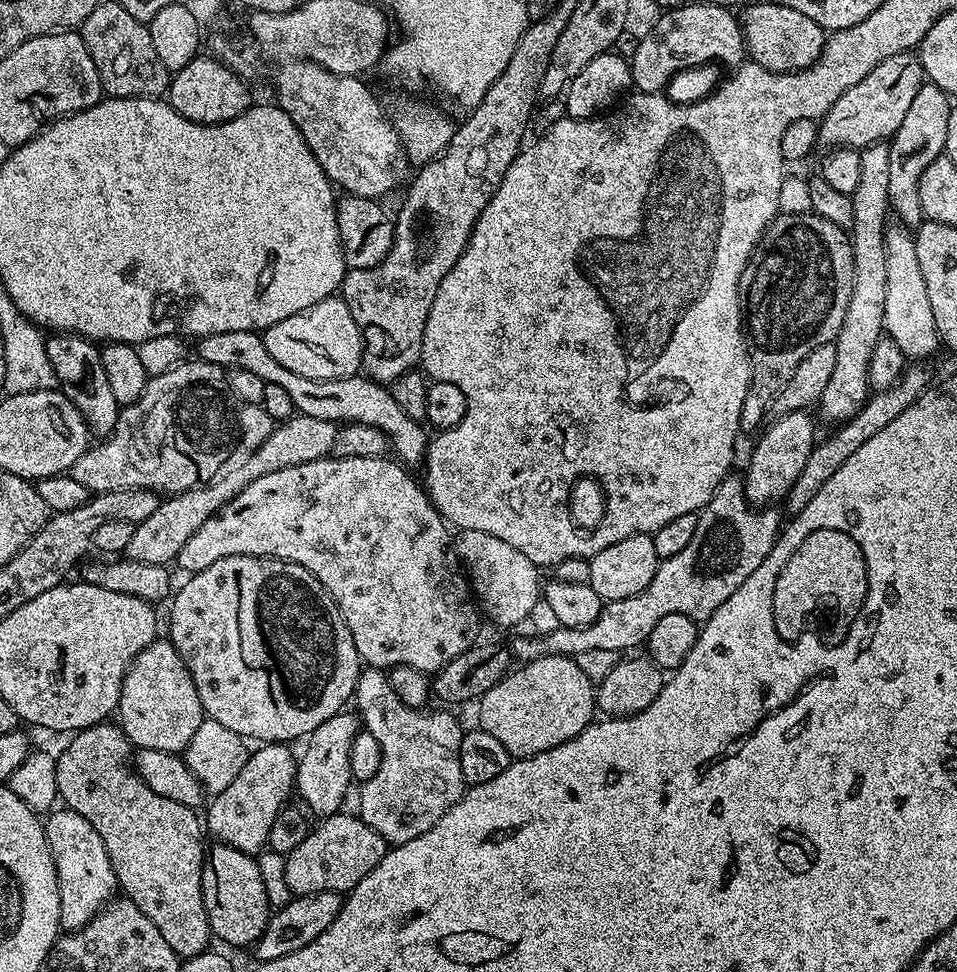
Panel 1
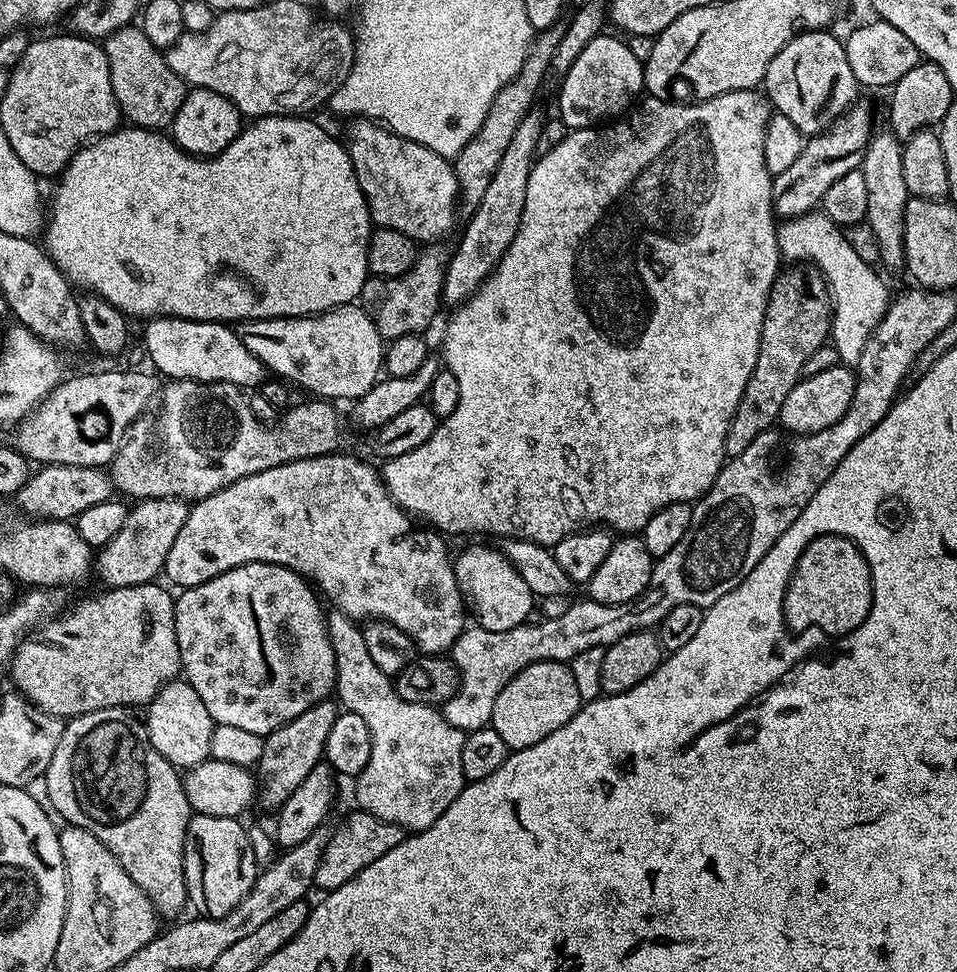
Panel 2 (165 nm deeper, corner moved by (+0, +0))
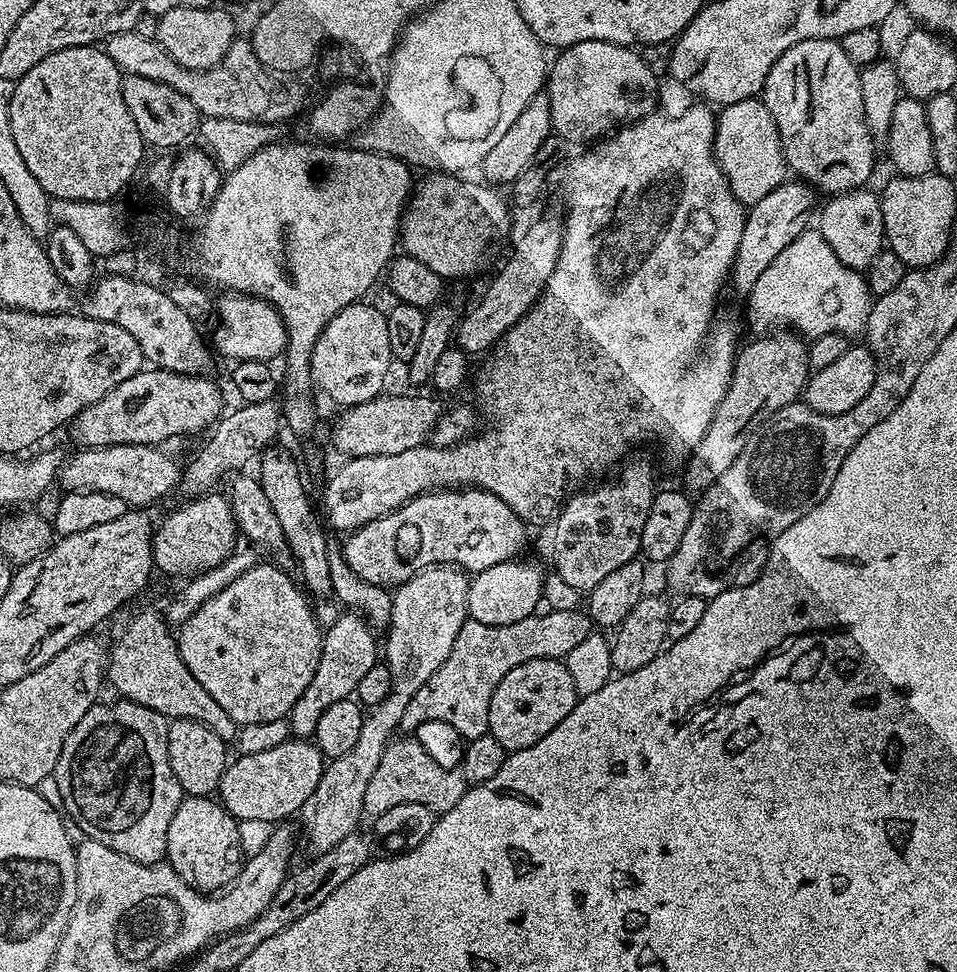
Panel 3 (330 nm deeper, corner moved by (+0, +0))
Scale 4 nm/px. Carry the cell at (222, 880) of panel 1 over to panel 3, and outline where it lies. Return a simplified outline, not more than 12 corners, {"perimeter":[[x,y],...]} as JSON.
{"perimeter":[[185,795],[166,860],[192,888],[235,884],[246,859],[219,799]]}

